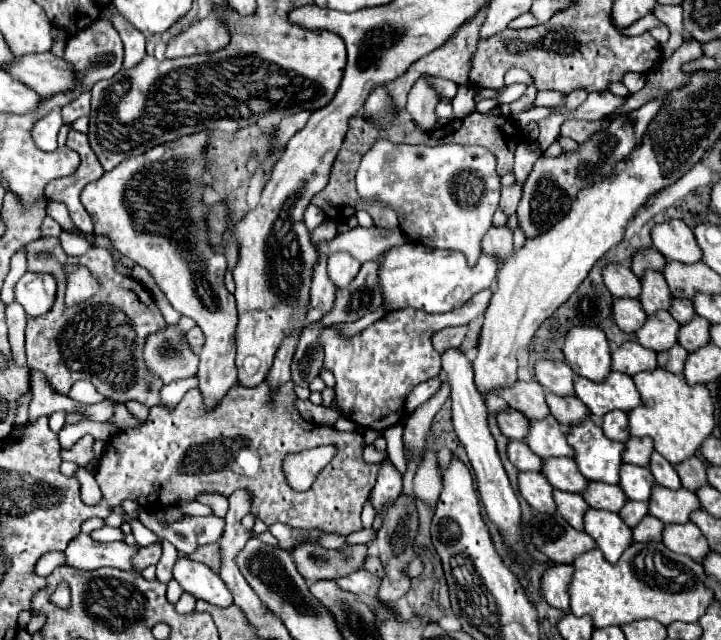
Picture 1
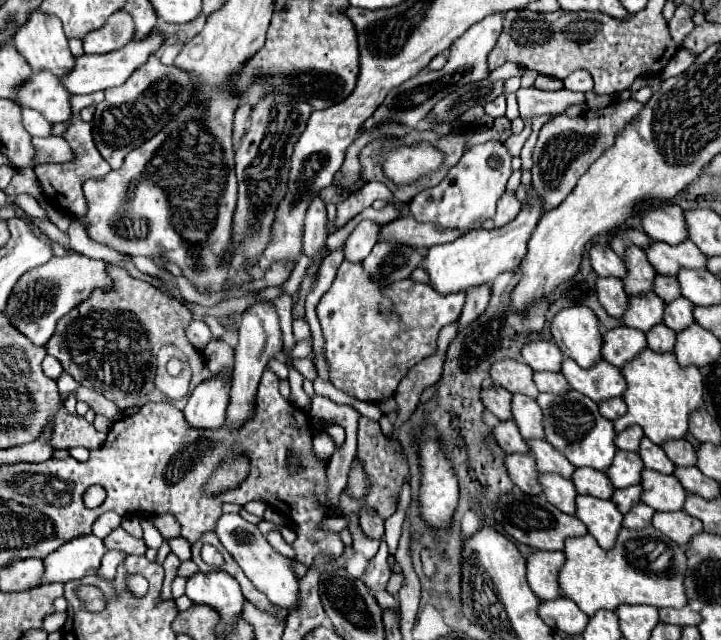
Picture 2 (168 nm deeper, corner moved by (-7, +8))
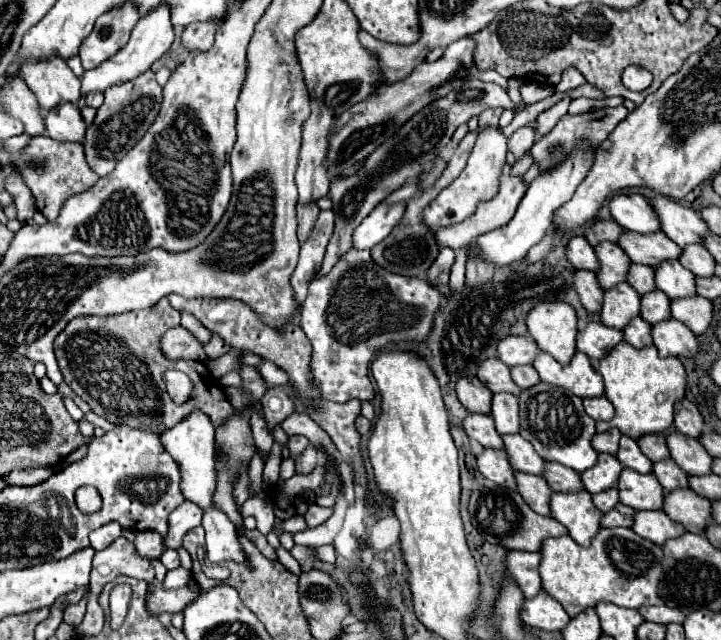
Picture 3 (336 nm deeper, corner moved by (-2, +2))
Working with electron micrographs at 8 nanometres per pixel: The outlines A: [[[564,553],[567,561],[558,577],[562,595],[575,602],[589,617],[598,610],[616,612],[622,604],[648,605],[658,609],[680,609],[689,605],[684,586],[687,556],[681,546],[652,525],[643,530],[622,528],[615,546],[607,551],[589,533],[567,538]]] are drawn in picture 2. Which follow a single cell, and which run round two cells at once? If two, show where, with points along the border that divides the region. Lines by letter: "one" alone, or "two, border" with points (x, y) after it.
A: one

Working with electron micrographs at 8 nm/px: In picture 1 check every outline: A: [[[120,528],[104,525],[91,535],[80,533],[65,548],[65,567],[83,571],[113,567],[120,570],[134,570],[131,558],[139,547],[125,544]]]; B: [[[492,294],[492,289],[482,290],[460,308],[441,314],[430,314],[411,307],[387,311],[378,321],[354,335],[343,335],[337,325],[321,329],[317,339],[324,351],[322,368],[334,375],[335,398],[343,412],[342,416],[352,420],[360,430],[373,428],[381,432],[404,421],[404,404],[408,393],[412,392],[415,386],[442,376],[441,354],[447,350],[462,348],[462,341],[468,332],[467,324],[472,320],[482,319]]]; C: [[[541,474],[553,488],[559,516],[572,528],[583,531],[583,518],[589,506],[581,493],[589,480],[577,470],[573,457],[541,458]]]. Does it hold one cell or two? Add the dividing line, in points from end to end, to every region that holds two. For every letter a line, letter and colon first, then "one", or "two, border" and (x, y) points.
A: two, border (90, 537), (98, 541), (124, 542)
B: two, border (466, 325), (463, 323), (443, 327), (431, 338), (433, 348), (440, 355)
C: two, border (553, 489), (557, 488), (580, 493)

